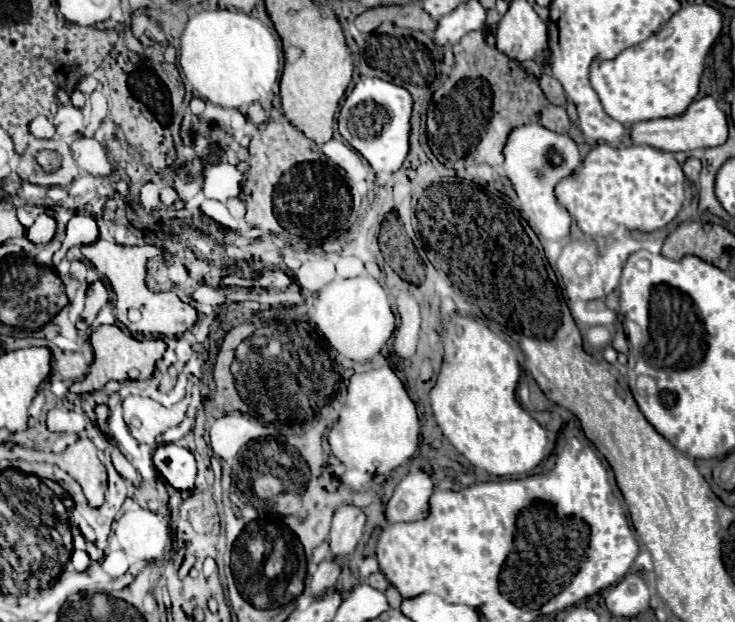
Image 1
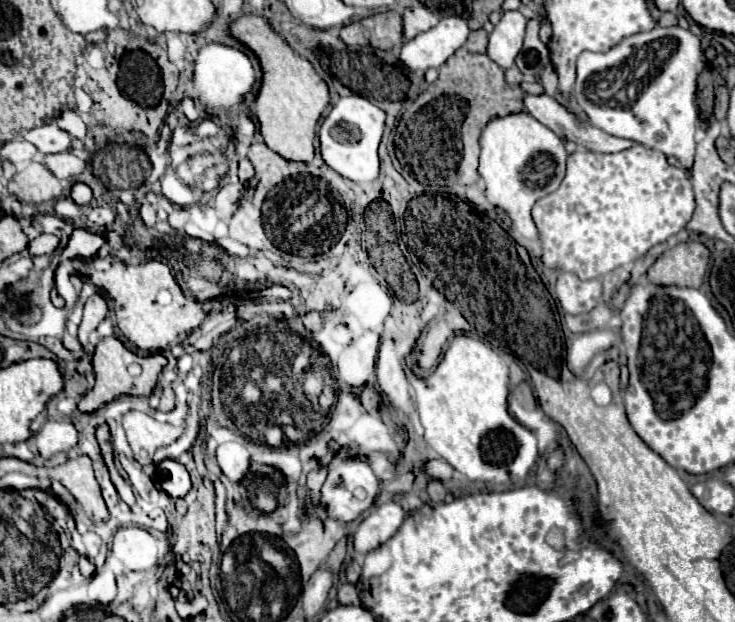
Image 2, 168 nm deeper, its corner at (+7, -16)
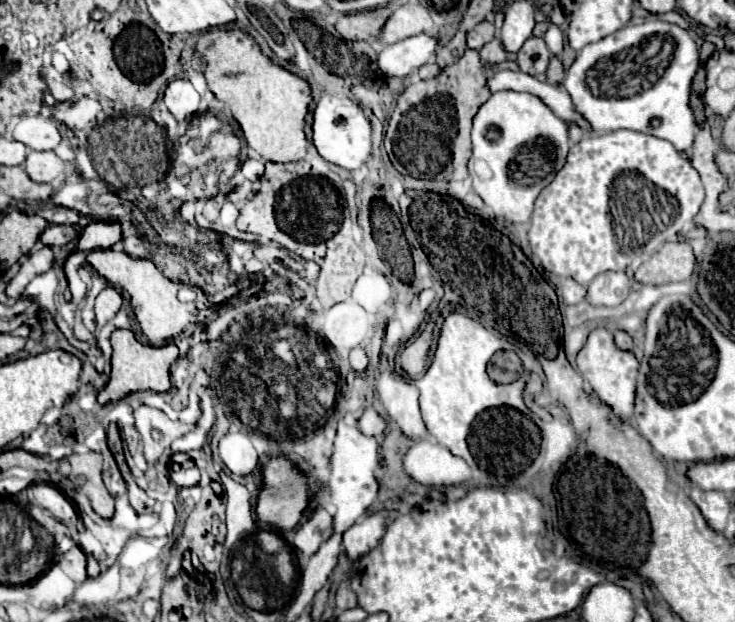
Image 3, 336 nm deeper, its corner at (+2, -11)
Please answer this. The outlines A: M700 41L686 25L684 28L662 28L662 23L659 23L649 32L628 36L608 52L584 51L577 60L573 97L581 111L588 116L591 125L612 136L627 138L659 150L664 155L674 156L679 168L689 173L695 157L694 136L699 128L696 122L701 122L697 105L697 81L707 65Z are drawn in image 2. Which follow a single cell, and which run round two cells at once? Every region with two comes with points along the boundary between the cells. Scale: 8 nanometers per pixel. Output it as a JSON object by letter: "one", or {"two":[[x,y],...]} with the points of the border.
{"A":"one"}

